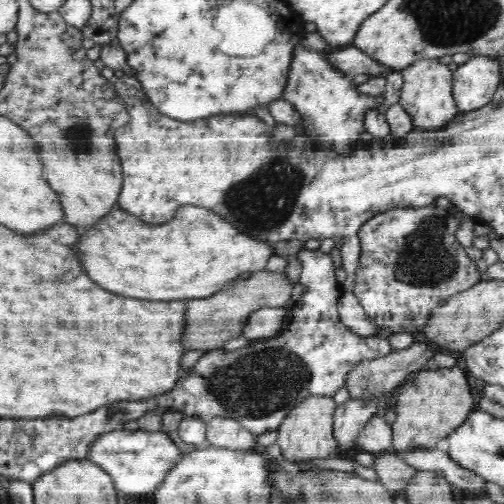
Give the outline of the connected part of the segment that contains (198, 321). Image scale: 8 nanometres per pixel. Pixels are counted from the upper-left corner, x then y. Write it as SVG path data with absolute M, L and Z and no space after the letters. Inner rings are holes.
M259 271L248 274L232 288L222 290L210 298L196 298L192 302L186 302L186 330L182 340L186 350L202 350L204 353L222 348L226 340L242 335L243 329L247 326L248 316L255 310L260 307L284 308L292 297L294 286L284 271Z

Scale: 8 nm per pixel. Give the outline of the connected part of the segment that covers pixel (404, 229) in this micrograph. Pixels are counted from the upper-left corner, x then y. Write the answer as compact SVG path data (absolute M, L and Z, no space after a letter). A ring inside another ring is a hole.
M400 208L388 210L372 217L359 230L360 263L356 273L356 284L353 294L368 315L370 322L379 328L387 328L394 333L415 333L420 326L428 322L428 314L437 304L452 298L453 295L466 291L484 280L483 274L477 269L466 253L465 247L458 243L456 230L462 221L458 220L448 208L445 210L430 210Z

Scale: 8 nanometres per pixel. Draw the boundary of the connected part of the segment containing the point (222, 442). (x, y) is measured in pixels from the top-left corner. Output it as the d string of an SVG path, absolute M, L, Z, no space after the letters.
M214 417L206 421L206 445L255 452L257 435L244 428L237 420Z

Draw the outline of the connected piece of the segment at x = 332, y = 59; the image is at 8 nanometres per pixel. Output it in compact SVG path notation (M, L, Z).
M354 46L344 47L341 51L334 48L327 56L330 67L349 77L381 77L392 70L378 65Z

